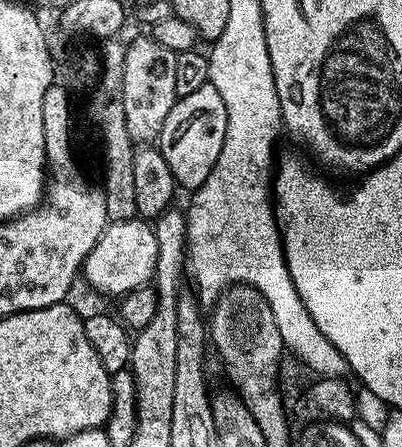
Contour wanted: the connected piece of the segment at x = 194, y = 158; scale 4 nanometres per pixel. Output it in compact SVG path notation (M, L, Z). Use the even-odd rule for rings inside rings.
M209 82L203 85L203 89L177 100L171 113L167 113L167 121L163 121L159 150L182 188L196 189L205 184L207 173L211 173L223 149L226 133L227 109L223 105L223 97L219 97Z

